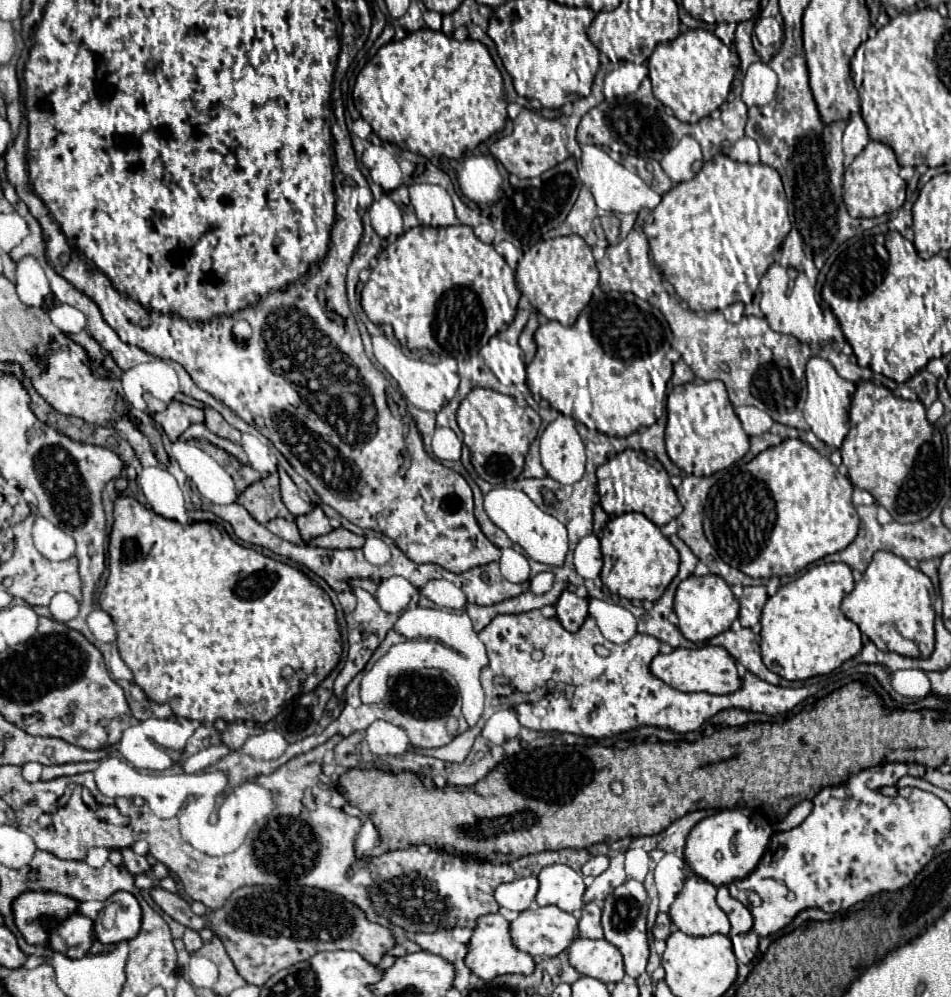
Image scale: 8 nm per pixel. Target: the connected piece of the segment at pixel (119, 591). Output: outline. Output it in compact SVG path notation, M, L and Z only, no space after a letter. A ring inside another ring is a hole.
M119 493L113 501L113 531L109 537L109 579L105 589L99 595L99 605L107 611L117 625L117 648L121 659L133 673L133 681L145 691L145 695L155 703L167 703L177 717L193 719L199 723L215 723L223 719L227 723L233 721L255 721L259 725L275 719L283 707L283 703L291 701L299 693L313 691L339 663L341 657L341 635L337 631L335 607L329 595L315 585L307 575L299 569L293 569L281 561L265 557L255 549L247 549L235 543L225 531L211 523L187 523L181 525L177 521L163 519L155 515L151 509L141 505L137 499Z

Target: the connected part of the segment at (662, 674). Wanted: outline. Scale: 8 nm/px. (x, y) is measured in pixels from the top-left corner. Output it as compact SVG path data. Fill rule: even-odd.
M705 645L699 649L675 649L669 655L659 653L651 663L651 673L657 675L667 685L671 685L673 689L679 689L685 693L703 691L711 695L731 695L739 691L739 687L743 685L737 673L735 659L731 659L731 655L723 651L723 647L713 647L713 645Z

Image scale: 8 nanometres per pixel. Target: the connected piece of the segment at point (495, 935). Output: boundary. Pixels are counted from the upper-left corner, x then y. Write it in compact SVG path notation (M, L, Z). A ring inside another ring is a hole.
M491 913L491 915L483 915L477 921L477 927L473 931L473 937L469 941L469 955L465 959L467 967L481 979L491 981L499 975L507 975L507 973L519 973L519 975L531 975L535 971L535 961L531 955L527 955L525 951L519 951L513 943L511 943L511 923L501 915L501 913Z

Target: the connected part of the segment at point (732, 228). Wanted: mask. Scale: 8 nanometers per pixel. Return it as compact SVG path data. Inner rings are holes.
M725 155L713 157L703 169L685 183L675 185L663 195L661 203L651 211L651 223L645 225L649 249L663 277L675 287L675 293L689 303L693 311L723 311L731 303L751 303L755 289L767 267L773 265L783 239L791 231L787 217L787 197L779 173L769 165L735 163Z

